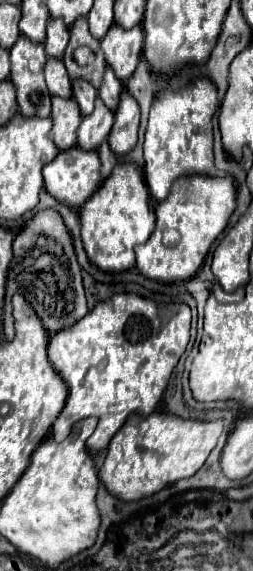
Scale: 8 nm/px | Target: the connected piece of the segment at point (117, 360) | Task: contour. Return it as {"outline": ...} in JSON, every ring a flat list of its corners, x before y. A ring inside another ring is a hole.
{"outline":[[131,293,97,303,77,325,59,331,49,341,49,361,67,383,69,397,53,423,53,439,63,441,77,421,97,415,99,424,86,442,95,453,109,445,129,415,151,415,189,343,189,331,191,309,187,305,159,305]]}

